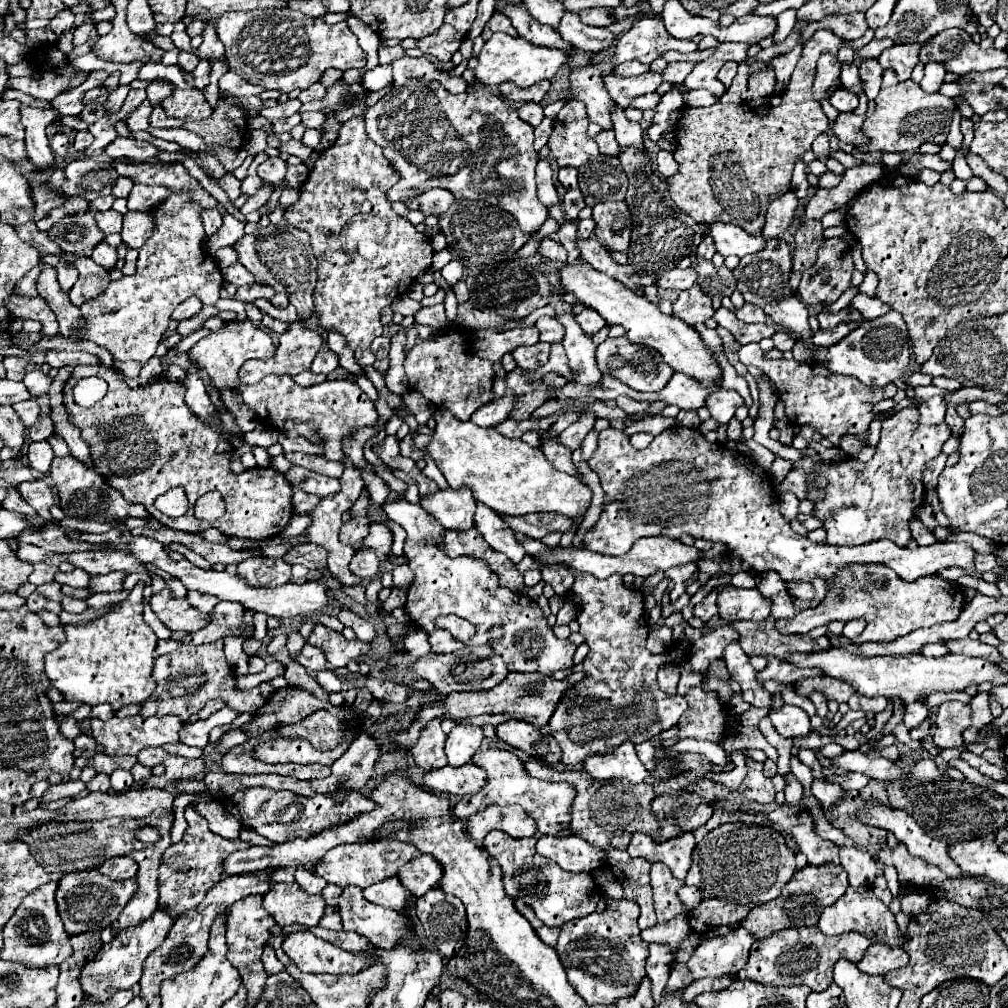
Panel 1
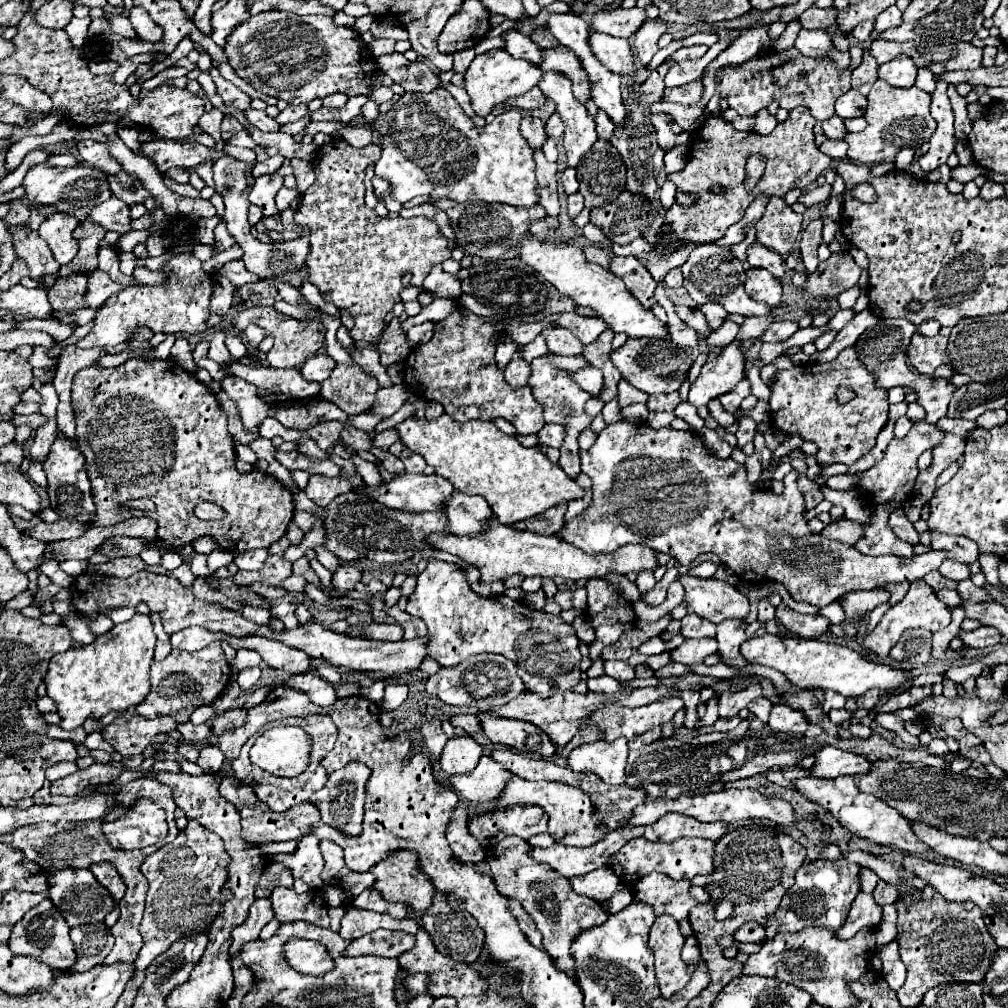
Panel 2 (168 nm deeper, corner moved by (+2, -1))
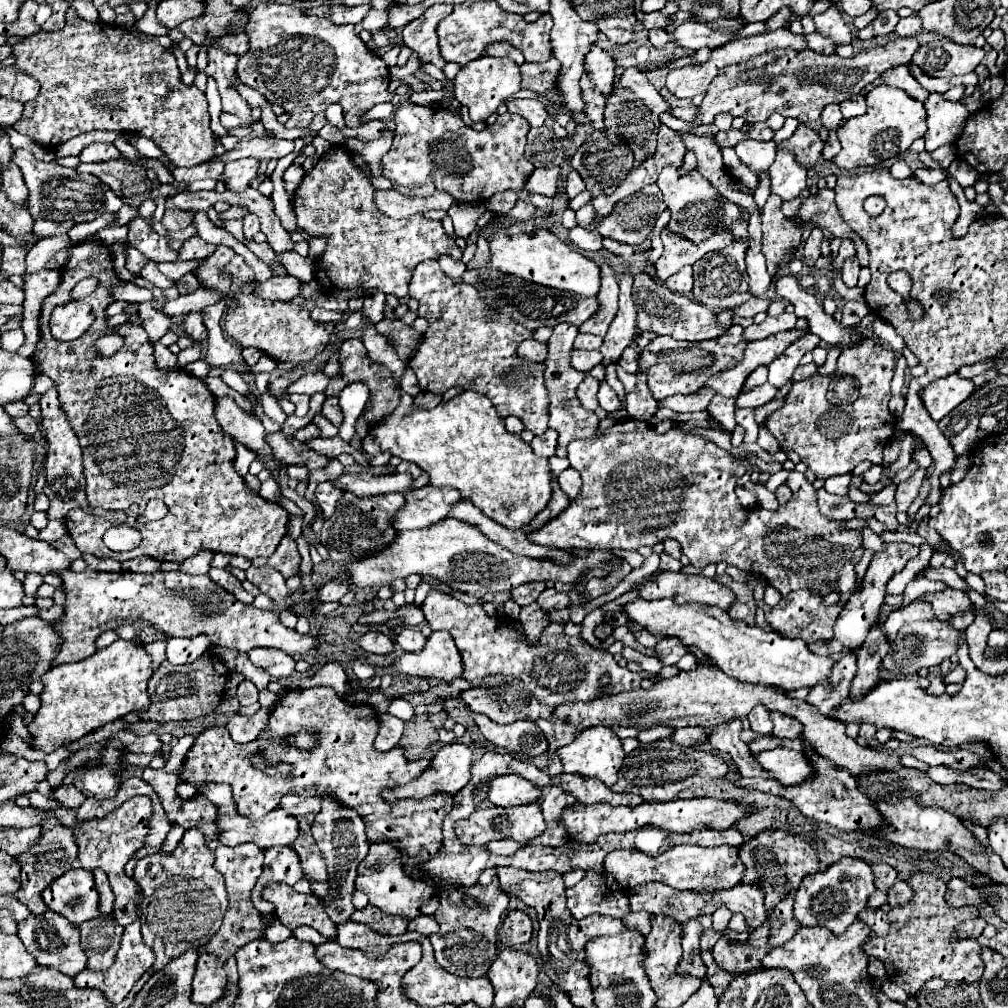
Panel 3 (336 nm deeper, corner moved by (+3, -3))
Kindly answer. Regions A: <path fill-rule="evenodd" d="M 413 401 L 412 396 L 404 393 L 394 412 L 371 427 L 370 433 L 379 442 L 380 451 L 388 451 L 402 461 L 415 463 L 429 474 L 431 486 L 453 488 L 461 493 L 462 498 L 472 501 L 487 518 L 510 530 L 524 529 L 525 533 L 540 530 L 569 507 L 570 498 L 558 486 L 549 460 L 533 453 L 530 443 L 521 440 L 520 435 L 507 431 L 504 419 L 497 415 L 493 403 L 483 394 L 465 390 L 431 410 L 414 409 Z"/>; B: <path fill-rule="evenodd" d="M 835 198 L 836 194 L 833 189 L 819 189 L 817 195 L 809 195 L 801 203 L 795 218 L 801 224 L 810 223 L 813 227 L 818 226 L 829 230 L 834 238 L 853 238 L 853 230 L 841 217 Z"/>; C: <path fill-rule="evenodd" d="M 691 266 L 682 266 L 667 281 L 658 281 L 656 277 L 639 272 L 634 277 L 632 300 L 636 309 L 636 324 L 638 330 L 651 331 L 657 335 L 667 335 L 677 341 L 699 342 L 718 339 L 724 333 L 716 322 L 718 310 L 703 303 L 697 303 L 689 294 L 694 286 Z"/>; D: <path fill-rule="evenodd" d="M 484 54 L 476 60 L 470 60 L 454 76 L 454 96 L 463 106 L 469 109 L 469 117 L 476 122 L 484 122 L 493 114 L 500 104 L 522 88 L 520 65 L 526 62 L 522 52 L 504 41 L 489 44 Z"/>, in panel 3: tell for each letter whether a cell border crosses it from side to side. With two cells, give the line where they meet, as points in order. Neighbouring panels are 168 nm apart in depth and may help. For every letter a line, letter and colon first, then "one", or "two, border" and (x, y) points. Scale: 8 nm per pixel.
A: two, border (552, 475), (552, 493), (547, 505), (523, 528)
B: one
C: two, border (664, 281), (671, 290), (688, 294)
D: two, border (483, 55), (508, 57), (519, 66)

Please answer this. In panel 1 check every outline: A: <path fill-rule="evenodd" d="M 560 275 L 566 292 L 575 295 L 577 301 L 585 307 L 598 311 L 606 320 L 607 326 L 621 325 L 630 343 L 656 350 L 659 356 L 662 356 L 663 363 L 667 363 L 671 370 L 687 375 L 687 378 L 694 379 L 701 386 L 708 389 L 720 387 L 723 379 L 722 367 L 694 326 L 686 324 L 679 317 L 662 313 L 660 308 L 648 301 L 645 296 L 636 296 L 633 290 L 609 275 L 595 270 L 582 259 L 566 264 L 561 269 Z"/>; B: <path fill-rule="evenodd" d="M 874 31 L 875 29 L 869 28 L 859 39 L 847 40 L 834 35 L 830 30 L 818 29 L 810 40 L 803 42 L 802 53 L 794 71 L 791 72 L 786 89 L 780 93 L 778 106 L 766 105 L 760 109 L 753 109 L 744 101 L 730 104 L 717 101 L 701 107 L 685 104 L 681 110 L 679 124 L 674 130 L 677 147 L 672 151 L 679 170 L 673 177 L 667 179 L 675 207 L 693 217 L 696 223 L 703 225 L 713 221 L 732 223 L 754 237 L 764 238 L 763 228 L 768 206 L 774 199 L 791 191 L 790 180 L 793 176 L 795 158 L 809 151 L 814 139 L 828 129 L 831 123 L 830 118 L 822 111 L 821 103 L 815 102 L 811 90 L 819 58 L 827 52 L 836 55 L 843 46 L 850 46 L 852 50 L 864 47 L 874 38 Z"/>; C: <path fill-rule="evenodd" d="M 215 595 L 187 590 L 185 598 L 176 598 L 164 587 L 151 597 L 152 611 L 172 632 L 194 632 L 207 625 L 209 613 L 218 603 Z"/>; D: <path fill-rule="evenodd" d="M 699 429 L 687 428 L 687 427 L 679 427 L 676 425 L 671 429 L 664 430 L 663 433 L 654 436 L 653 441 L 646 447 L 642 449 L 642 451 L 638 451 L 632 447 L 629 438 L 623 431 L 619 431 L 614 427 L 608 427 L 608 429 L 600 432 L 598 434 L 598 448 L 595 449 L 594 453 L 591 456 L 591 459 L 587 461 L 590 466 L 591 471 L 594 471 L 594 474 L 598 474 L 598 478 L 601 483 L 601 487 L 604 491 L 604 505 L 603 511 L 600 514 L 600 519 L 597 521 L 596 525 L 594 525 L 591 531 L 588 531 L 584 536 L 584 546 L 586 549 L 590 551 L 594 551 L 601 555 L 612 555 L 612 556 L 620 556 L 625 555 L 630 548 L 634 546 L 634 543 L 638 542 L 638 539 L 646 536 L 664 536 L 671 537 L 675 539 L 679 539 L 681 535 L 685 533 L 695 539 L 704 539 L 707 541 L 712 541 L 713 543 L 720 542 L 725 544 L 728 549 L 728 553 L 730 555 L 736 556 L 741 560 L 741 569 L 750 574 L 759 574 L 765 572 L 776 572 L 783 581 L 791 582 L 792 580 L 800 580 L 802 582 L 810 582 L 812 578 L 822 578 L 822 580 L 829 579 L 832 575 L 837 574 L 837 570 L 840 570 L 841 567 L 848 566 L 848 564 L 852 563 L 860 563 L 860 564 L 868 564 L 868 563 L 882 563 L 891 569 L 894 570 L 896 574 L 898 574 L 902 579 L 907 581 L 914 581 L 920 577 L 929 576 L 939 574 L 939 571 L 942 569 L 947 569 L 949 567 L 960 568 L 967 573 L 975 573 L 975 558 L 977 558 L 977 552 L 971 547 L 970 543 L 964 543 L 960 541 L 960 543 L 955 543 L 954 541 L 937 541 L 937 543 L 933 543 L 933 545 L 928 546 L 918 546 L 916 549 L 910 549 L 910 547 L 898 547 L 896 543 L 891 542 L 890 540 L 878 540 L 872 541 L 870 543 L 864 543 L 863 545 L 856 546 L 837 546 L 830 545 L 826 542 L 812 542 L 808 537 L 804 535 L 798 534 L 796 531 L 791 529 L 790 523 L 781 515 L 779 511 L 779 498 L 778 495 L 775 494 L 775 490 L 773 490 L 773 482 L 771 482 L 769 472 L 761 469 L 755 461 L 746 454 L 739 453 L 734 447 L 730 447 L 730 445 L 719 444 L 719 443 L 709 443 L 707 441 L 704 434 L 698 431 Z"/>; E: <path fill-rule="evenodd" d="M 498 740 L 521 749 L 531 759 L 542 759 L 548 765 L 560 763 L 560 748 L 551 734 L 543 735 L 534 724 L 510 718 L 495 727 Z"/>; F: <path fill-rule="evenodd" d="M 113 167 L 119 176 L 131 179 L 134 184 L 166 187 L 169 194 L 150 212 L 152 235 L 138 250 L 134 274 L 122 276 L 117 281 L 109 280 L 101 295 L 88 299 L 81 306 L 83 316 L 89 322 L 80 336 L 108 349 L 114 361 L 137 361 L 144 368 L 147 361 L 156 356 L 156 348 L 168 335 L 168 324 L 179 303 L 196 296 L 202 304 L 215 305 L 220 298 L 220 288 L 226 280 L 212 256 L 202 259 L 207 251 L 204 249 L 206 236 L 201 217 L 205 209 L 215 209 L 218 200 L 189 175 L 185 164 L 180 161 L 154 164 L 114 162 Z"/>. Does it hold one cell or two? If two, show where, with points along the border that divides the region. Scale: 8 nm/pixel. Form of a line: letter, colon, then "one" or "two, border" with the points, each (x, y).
A: one
B: one
C: two, border (186, 598), (195, 609), (208, 614)
D: one
E: one
F: one

